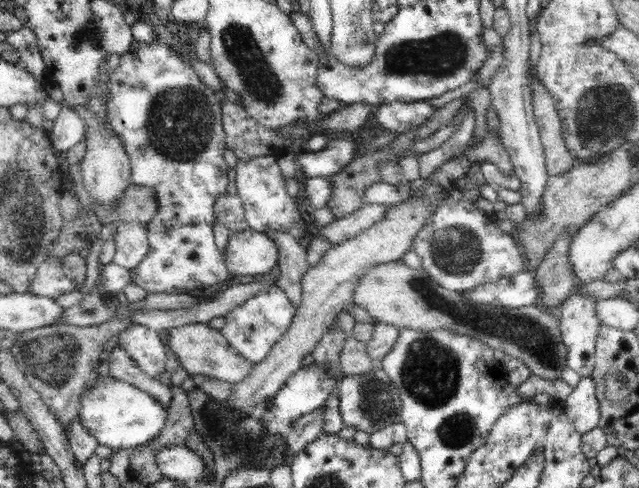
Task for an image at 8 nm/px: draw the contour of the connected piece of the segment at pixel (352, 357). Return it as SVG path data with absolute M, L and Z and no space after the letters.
M352 336L345 340L338 364L345 376L361 375L381 367L381 361L377 362L367 354L367 342L358 341Z

